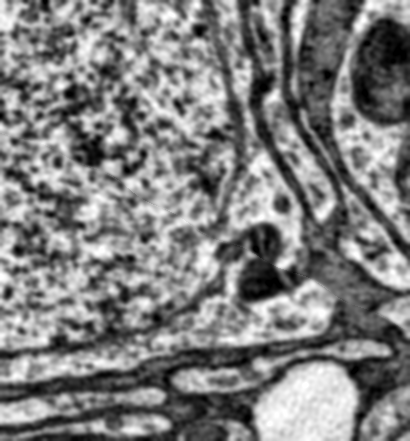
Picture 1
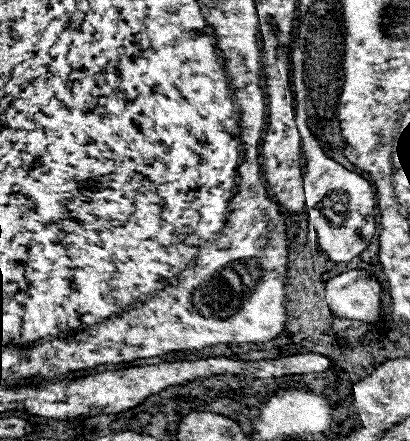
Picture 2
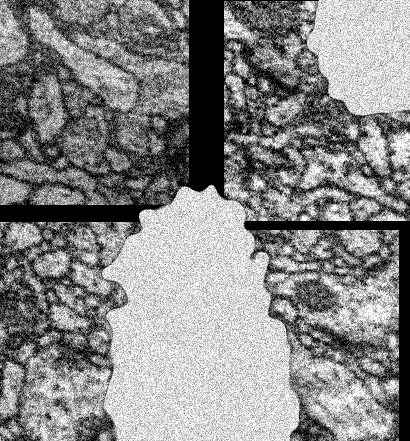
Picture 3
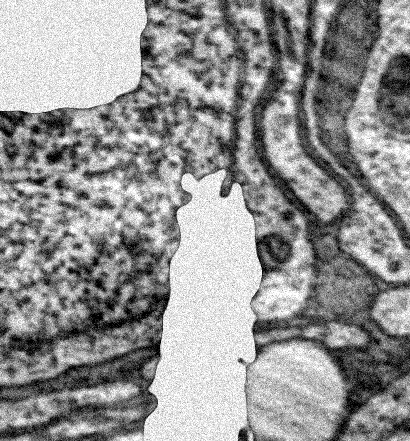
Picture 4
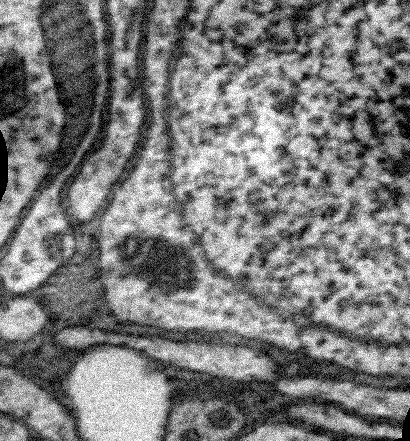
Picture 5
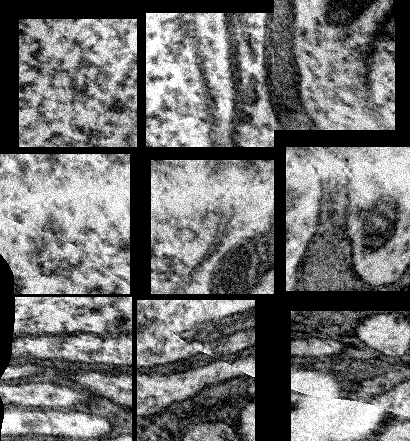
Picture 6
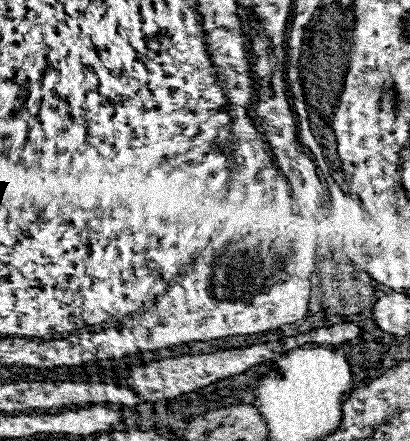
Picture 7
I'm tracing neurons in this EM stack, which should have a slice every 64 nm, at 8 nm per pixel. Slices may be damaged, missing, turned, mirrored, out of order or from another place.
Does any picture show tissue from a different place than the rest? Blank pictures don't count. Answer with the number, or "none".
3

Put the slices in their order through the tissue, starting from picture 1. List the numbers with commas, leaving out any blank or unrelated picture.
1, 4, 5, 7, 6, 2

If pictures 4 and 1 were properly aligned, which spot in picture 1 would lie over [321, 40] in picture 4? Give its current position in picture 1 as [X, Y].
[296, 34]

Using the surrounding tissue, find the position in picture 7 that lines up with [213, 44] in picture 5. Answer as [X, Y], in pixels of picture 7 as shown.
[177, 55]

